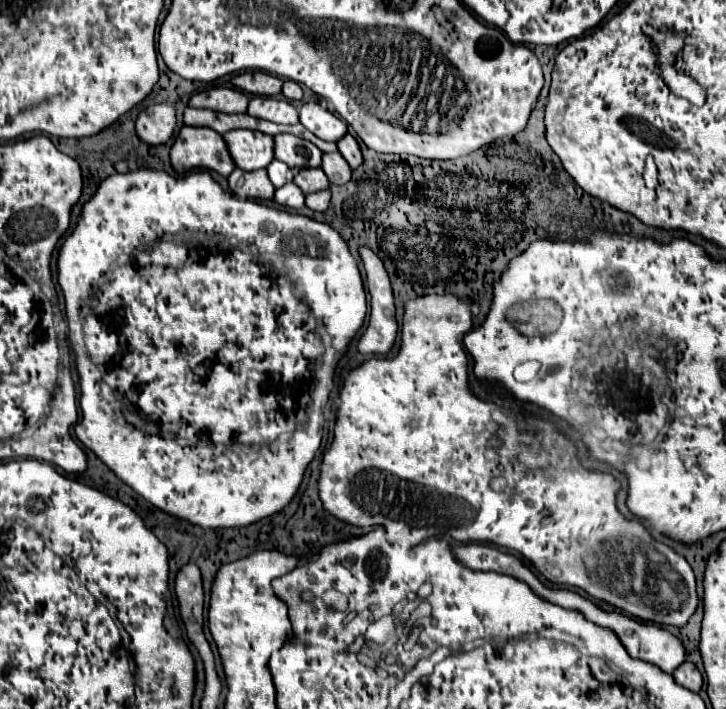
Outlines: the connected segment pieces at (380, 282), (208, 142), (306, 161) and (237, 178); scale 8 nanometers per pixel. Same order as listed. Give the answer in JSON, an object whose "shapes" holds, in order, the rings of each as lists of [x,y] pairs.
{"shapes":[[[[365,245],[359,247],[359,257],[363,261],[363,267],[365,267],[365,273],[367,273],[367,291],[371,295],[371,317],[369,317],[369,325],[367,329],[363,331],[363,335],[359,337],[357,341],[357,349],[363,353],[363,355],[385,355],[393,343],[395,343],[395,337],[397,337],[397,321],[395,321],[395,303],[393,303],[393,289],[391,289],[391,283],[389,283],[389,277],[387,277],[387,271],[381,263],[381,259]]],[[[183,127],[171,147],[171,165],[177,173],[193,169],[215,171],[227,177],[235,167],[229,159],[225,141],[207,127]]],[[[277,135],[273,155],[277,161],[283,161],[285,165],[289,165],[289,169],[301,171],[301,169],[319,167],[323,153],[313,143],[309,143],[301,137]]],[[[235,169],[229,177],[227,177],[227,185],[229,191],[237,197],[237,199],[261,199],[261,201],[271,201],[275,189],[271,187],[265,169],[261,171],[241,171]]]]}

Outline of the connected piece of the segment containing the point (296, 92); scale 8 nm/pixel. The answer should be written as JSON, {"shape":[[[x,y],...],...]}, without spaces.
{"shape":[[[285,81],[283,83],[283,97],[285,99],[289,99],[289,101],[299,101],[301,97],[303,97],[303,91],[301,91],[301,87],[297,85],[297,83],[293,83],[293,81]]]}

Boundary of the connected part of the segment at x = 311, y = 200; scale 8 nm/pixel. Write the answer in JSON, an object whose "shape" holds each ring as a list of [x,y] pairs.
{"shape":[[[317,191],[317,193],[305,197],[305,205],[311,211],[325,211],[329,207],[329,199],[331,199],[329,191]]]}

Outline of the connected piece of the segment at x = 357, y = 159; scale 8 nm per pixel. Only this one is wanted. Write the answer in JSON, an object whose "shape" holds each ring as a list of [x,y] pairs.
{"shape":[[[345,135],[343,139],[337,141],[337,147],[339,147],[339,153],[343,155],[343,159],[349,163],[351,169],[357,169],[361,163],[363,163],[363,155],[361,155],[361,149],[357,145],[357,141],[353,139],[353,135]]]}

